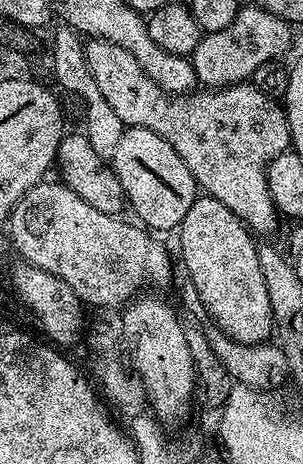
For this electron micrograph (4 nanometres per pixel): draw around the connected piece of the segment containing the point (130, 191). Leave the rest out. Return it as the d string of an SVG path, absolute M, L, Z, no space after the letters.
M142 127L125 128L110 164L118 175L118 183L122 183L127 208L140 216L141 226L152 231L179 230L182 219L186 219L186 211L190 211L197 199L198 186L190 167L182 163L178 151L174 151L162 135L154 135L154 131Z

